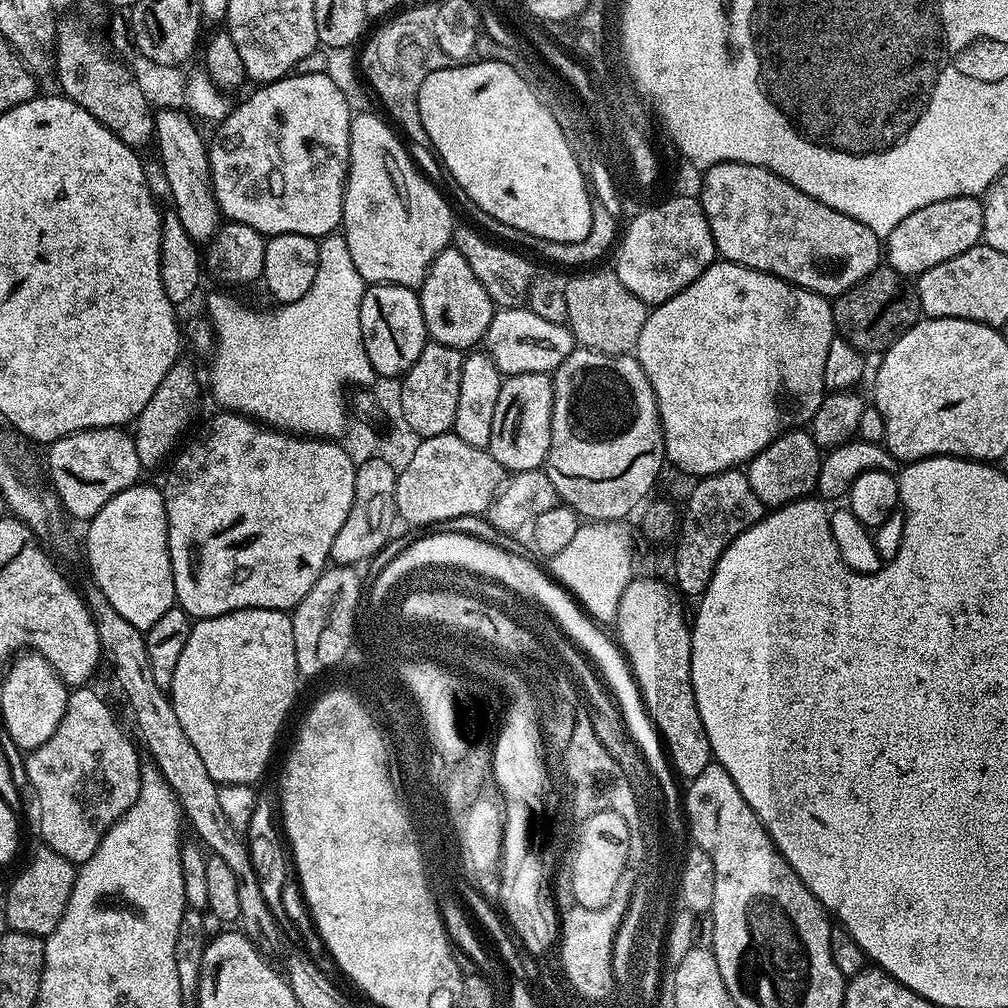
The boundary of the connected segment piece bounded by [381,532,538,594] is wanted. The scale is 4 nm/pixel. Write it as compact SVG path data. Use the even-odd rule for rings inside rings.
M436 532L428 536L421 535L406 550L400 552L396 562L381 575L382 578L398 578L398 574L432 562L433 566L450 568L461 568L470 571L486 579L495 580L503 587L510 589L515 594L520 594L524 586L524 574L536 574L537 565L528 562L524 556L518 556L512 552L507 552L504 548L499 548L496 544L491 544L488 540L479 540L476 536L467 536L464 532Z

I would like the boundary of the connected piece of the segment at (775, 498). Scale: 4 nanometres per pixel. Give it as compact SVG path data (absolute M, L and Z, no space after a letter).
M781 431L753 460L746 465L746 475L754 494L763 502L765 509L775 510L795 500L811 497L816 492L818 470L822 459L821 449L817 448L811 431Z

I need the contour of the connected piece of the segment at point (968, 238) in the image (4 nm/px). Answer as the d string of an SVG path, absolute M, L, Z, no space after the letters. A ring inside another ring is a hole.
M975 196L946 198L942 202L930 202L922 210L902 218L898 226L886 237L886 264L905 278L920 276L938 262L950 262L966 250L981 243L983 234L983 203Z

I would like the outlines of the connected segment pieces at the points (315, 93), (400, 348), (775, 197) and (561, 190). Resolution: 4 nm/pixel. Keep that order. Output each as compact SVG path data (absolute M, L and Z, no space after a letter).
M327 72L289 74L280 80L260 84L257 89L219 121L220 129L208 144L212 193L221 217L233 224L250 226L265 238L282 234L302 234L313 238L333 235L344 218L348 135L353 110Z
M368 284L365 287L364 297L360 303L360 325L366 354L370 358L370 366L380 378L383 376L403 377L404 373L410 370L410 366L414 366L414 362L418 362L418 354L422 354L425 344L430 340L424 325L419 295L413 289L397 284Z
M716 164L703 173L698 199L717 253L825 298L835 298L882 264L882 240L862 222L810 198L762 166Z
M477 60L460 64L456 67L435 70L429 73L422 86L418 90L418 110L422 118L422 126L428 135L430 148L440 155L440 160L444 163L446 171L452 175L452 180L461 189L463 195L469 196L474 203L482 206L486 214L498 218L498 222L506 222L506 226L514 226L514 230L526 230L526 234L534 234L543 240L550 242L582 242L586 226L586 206L581 203L582 190L578 190L578 173L573 155L568 152L560 152L560 146L552 142L552 120L548 120L546 126L542 126L542 120L536 120L536 104L528 104L528 90L520 94L520 88L512 88L512 70L500 68L497 61Z

